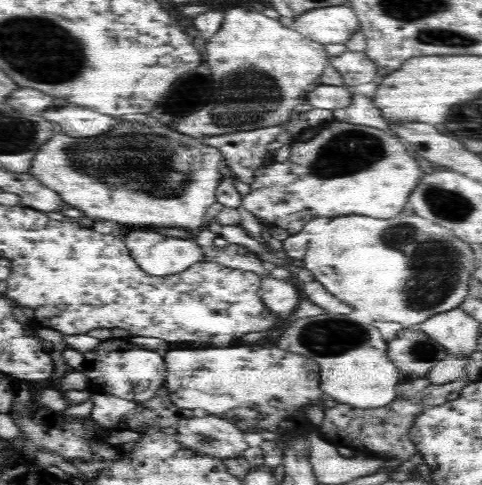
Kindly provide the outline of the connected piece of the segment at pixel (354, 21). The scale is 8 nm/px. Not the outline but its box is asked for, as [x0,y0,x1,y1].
[279,5,360,44]

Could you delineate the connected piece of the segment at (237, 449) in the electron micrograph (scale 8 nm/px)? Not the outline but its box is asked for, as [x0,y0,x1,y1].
[176,416,248,461]

